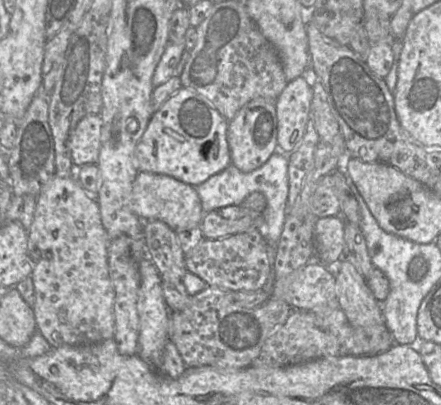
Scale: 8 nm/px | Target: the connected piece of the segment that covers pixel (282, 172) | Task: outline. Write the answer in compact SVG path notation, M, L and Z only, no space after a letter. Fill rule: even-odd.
M274 152L262 166L251 172L244 173L231 163L221 172L212 175L203 183L194 186L200 198L204 214L222 207L240 205L252 192L260 192L265 196L266 207L262 211L258 230L268 244L270 273L267 283L265 284L265 290L268 292L268 296L272 289L272 284L274 283L273 265L275 261L275 247L280 239L287 215L289 189L288 163L288 158Z

